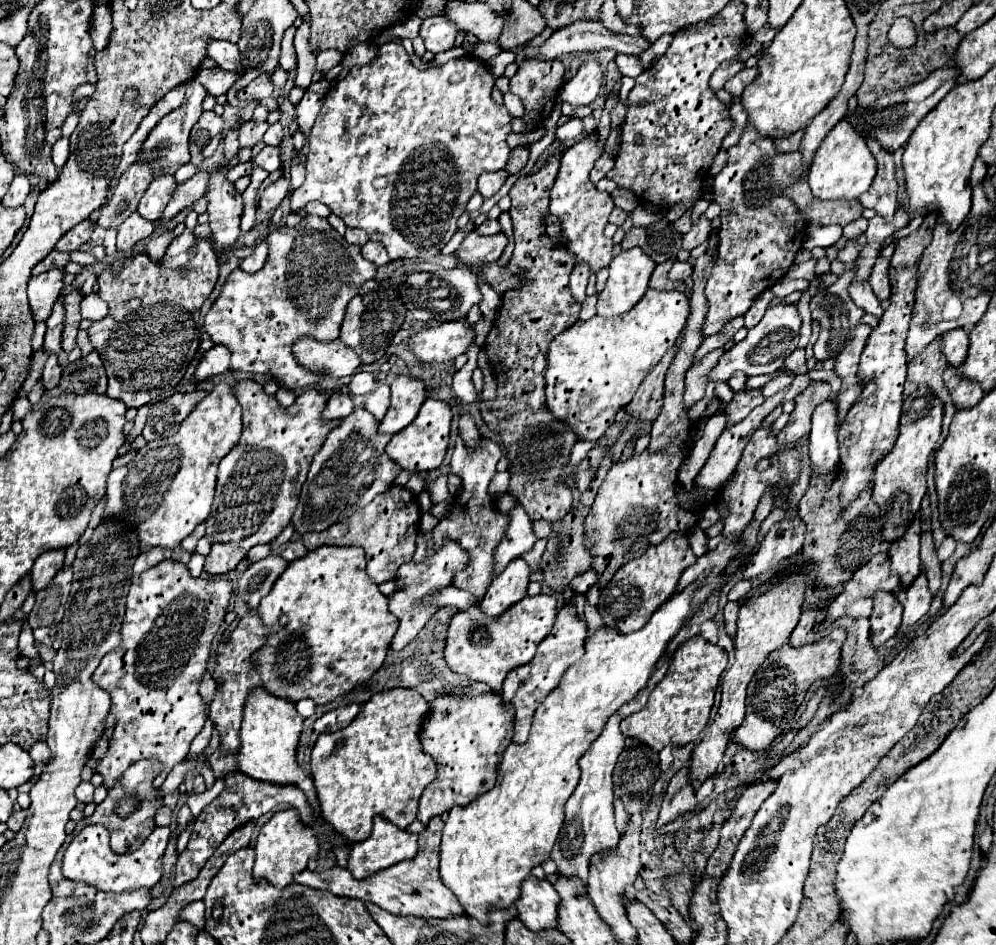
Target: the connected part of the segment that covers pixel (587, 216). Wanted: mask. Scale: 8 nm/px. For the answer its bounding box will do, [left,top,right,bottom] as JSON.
[549,134,613,272]

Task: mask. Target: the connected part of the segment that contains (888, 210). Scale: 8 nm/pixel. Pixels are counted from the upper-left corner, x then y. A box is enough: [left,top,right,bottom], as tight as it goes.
[859,144,897,222]

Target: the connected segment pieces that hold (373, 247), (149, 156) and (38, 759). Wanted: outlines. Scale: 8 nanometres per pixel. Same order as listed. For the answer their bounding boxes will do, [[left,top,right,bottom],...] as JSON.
[[361,242,389,266],[139,84,207,176],[29,742,49,778]]

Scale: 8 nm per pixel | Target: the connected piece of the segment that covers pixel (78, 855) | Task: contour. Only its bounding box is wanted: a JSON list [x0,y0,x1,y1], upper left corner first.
[63,826,171,892]

